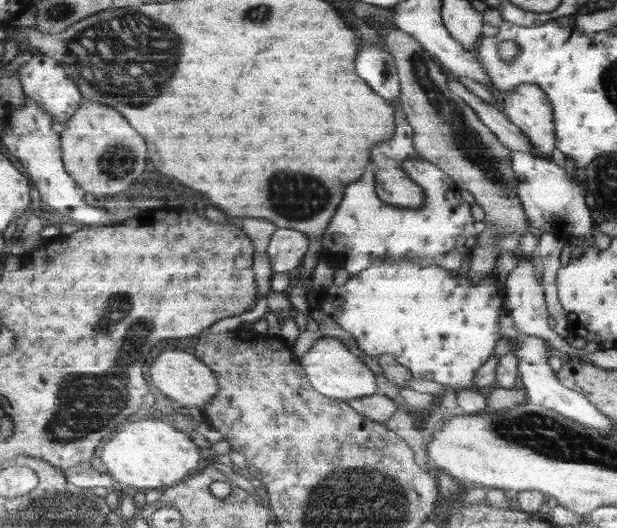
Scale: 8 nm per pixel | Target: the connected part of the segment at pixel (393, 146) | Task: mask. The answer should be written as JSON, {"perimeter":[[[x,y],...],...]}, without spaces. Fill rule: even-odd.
{"perimeter":[[[394,102],[397,110],[397,133],[391,137],[391,140],[381,142],[373,148],[373,162],[377,164],[378,193],[381,198],[389,204],[397,204],[399,207],[409,208],[412,210],[422,210],[427,204],[427,193],[425,187],[419,185],[409,171],[405,169],[407,160],[421,159],[422,156],[415,147],[415,130],[414,126],[409,123],[407,113],[403,109],[403,105]]]}

